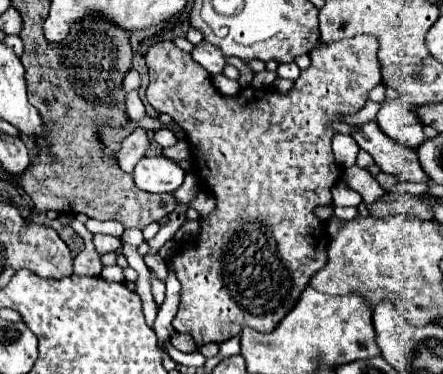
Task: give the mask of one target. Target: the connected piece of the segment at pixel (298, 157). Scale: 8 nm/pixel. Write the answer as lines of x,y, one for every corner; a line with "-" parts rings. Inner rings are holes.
361,34
361,36
349,38
349,40
331,42
331,44
325,44
323,48
311,50
311,54
309,54
311,56
311,66
301,72
301,76
295,80
291,92
279,94
273,88
247,86
237,96
223,96
213,86
213,82
209,78
209,72
205,72
205,68
201,68
201,64
191,60
191,54
179,50
171,42
157,42
157,44
153,44
149,48
149,52
145,56
147,66
149,66
149,78
151,78
149,88
147,88
147,100
159,114
169,114
187,132
187,140
191,140
189,146
193,146
191,148
193,172
197,172
197,176
201,176
207,182
205,188
213,190
213,196
217,200
217,212
213,212
207,218
201,218
201,234
199,234
197,242
195,240
185,242
187,246
177,248
175,258
173,258
173,266
175,266
177,278
181,282
181,302
179,302
177,316
173,320
173,328
177,332
193,336
197,346
203,346
203,344
209,344
209,342
221,344
221,342
225,342
225,340
229,340
233,336
239,336
243,328
253,328
257,332
273,332
273,328
277,328
277,324
289,314
291,302
297,304
299,294
305,290
305,286
309,284
311,276
325,266
329,236
327,236
327,232
323,232
323,222
313,214
313,210
319,204
331,204
333,202
331,186
339,180
339,174
341,174
341,170
339,170
339,166
337,166
337,162
333,158
333,152
331,152
331,140
337,134
331,124
343,122
341,116
357,114
367,102
367,92
371,88
375,88
377,84
381,84
381,64
377,60
377,52
379,52
379,44
377,44
377,38
373,38
371,34

